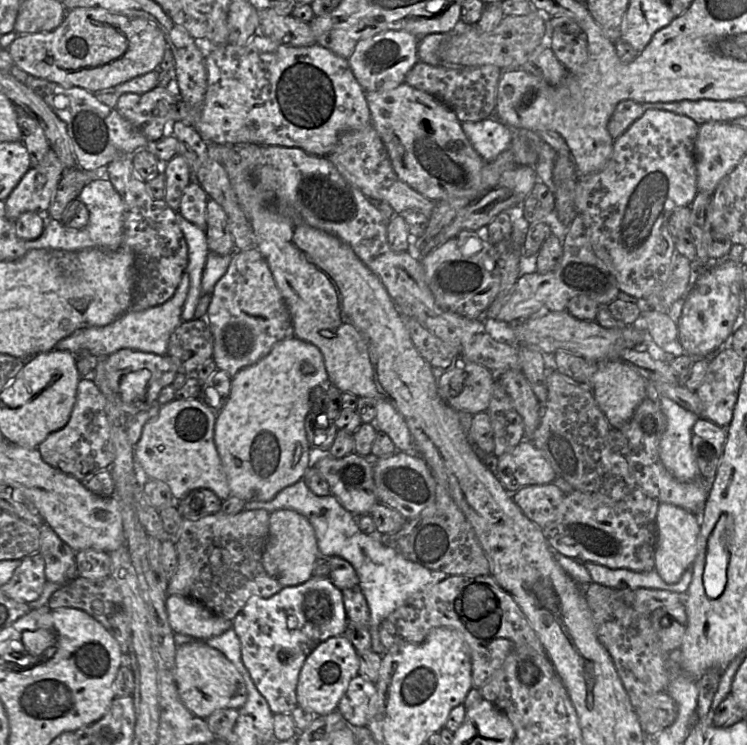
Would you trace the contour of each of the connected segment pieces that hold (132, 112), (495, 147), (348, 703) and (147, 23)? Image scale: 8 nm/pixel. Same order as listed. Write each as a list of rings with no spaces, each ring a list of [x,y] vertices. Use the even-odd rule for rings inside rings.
[[[156,86],[145,93],[125,93],[119,98],[117,110],[133,123],[149,140],[154,143],[166,135],[173,135],[173,126],[176,120],[176,107],[181,99],[178,91],[172,91],[168,87]]]
[[[494,117],[477,122],[463,122],[461,127],[474,150],[486,162],[510,148],[512,129]]]
[[[359,674],[351,680],[338,704],[339,712],[350,726],[367,726],[369,705],[375,692],[376,684]]]
[[[81,7],[67,11],[64,21],[55,30],[18,35],[7,50],[13,64],[28,75],[60,84],[81,87],[93,93],[114,91],[114,88],[135,77],[158,71],[169,47],[161,28],[146,18],[131,17],[101,7]]]

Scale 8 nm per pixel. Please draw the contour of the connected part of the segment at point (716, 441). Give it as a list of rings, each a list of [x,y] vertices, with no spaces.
[[[699,418],[691,432],[691,448],[701,478],[713,480],[723,454],[726,428]]]

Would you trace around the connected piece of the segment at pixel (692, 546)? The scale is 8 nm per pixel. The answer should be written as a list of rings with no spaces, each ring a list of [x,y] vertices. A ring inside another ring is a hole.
[[[660,503],[656,516],[656,527],[654,569],[664,582],[674,584],[692,566],[696,558],[700,533],[700,517],[673,504]]]

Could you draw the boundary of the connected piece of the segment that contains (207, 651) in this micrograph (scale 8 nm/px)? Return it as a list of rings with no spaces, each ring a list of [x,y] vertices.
[[[204,641],[188,642],[176,647],[175,679],[182,703],[201,719],[206,719],[219,709],[239,710],[247,701],[248,692],[241,673],[222,652]]]

